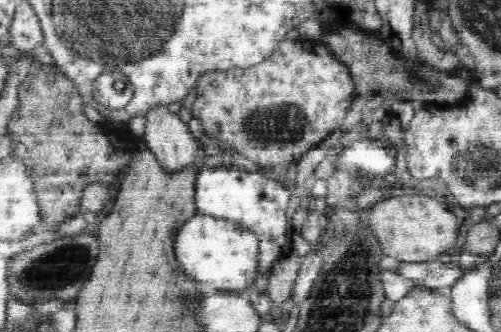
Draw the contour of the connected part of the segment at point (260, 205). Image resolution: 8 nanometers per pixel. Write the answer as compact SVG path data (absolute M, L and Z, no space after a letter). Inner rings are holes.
M237 166L198 167L195 176L195 206L201 217L235 221L239 227L258 234L262 254L259 274L271 268L286 255L291 254L290 239L285 237L287 216L285 210L291 192L279 180L268 179L261 173L239 170Z

